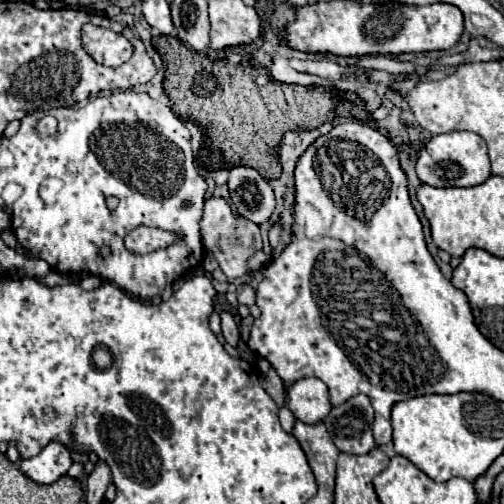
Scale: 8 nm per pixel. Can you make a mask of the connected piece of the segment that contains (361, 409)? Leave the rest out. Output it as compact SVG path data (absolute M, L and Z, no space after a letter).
M366 394L352 396L324 418L334 444L348 454L368 454L374 448L372 422L374 406Z

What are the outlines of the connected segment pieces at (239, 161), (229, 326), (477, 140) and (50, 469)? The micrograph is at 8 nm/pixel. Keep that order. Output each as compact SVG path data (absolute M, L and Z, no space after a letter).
M158 36L152 42L158 54L164 58L164 90L172 100L172 110L178 118L195 122L202 130L204 142L210 148L218 148L224 162L230 166L250 166L266 180L278 178L278 142L282 140L284 132L310 130L336 116L334 108L338 104L338 96L332 90L320 86L306 88L298 84L282 84L274 79L265 86L258 86L244 66L234 66L228 60L212 61L200 52L188 50L178 38Z
M226 310L220 312L220 318L222 318L222 336L224 340L230 344L230 346L236 346L238 340L240 340L240 332L238 332L238 324L234 320L234 316Z
M450 132L432 136L432 140L420 150L416 162L418 178L424 184L450 188L450 186L478 186L492 174L486 142L474 132Z
M50 442L38 456L20 462L20 470L36 484L52 484L68 472L72 458L66 446L60 442Z

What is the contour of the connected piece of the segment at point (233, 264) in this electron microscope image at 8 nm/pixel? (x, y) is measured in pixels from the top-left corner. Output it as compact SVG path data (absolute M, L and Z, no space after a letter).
M210 198L206 200L204 204L204 218L208 218L210 222L214 224L200 224L202 228L202 244L204 248L212 250L218 264L220 264L220 270L228 276L228 278L238 278L238 276L244 276L248 272L246 268L246 260L262 248L262 238L260 238L260 228L246 220L246 218L238 218L232 214L230 206L226 200L222 198Z

